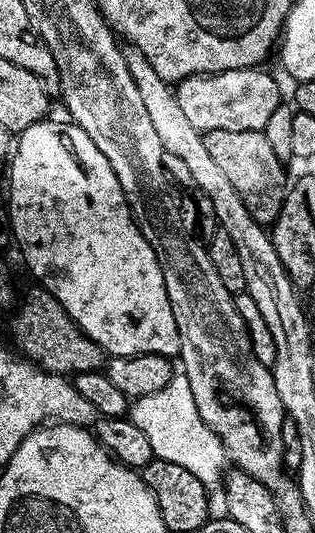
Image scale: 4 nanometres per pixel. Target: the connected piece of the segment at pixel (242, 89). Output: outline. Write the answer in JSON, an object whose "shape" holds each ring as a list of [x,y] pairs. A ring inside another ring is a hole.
{"shape":[[[263,67],[239,68],[211,74],[188,76],[175,85],[178,106],[199,132],[210,130],[250,130],[263,132],[270,114],[282,103],[276,80]]]}

